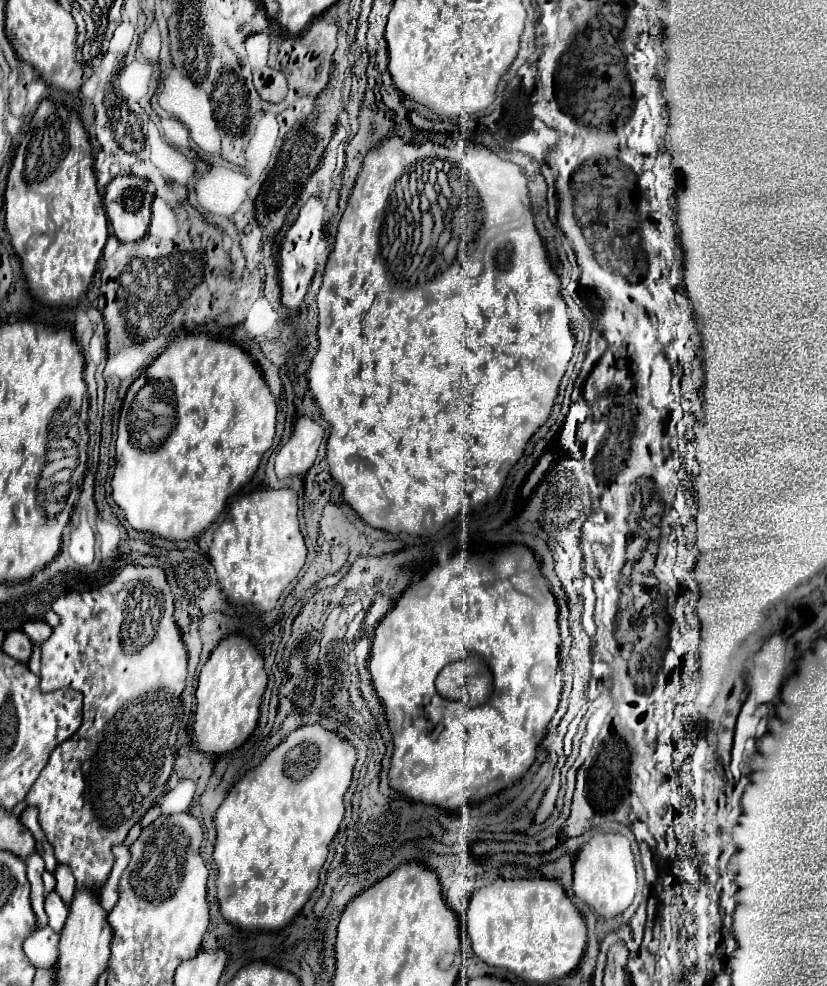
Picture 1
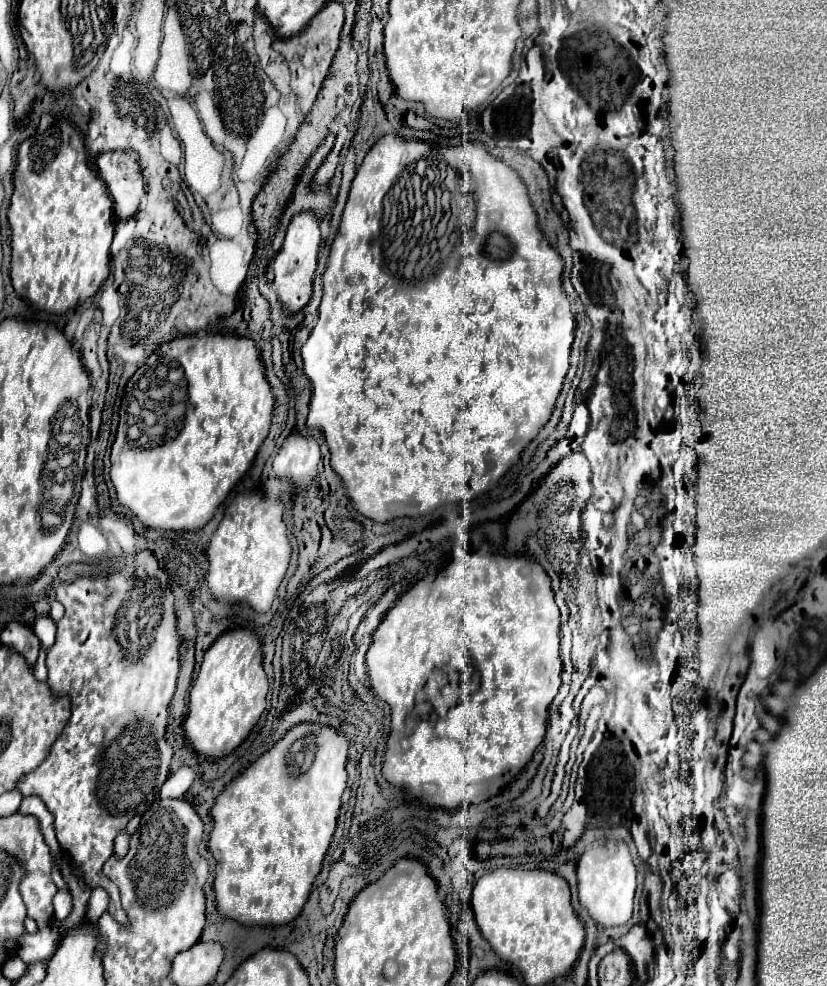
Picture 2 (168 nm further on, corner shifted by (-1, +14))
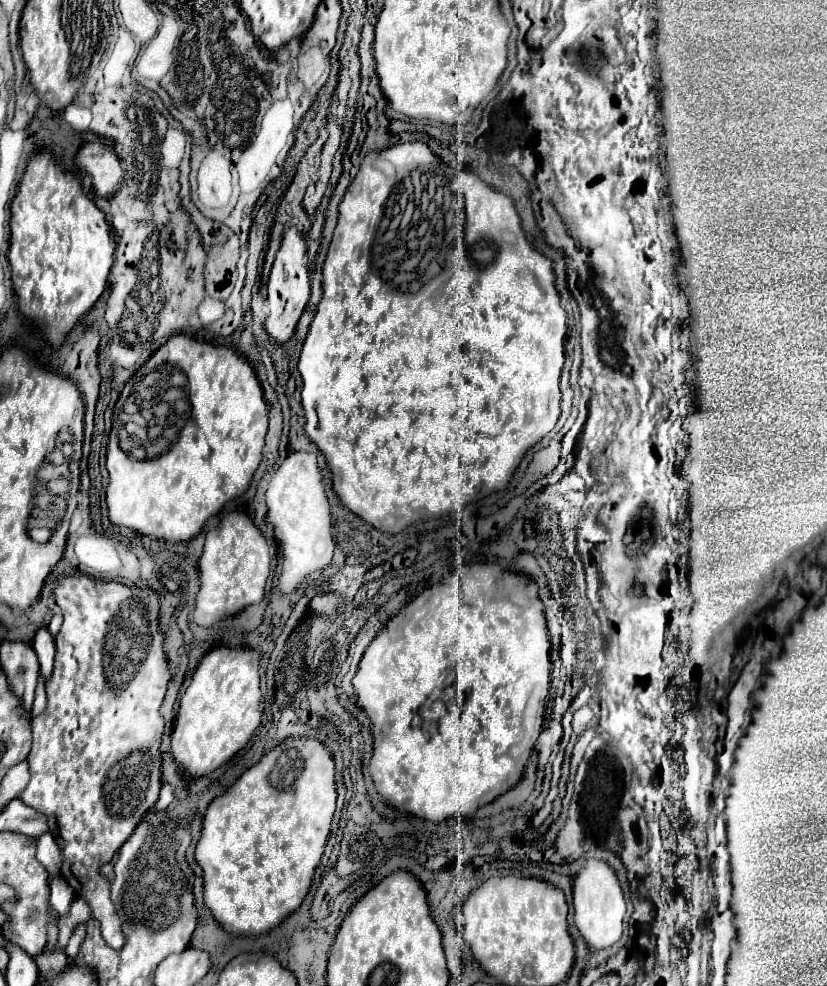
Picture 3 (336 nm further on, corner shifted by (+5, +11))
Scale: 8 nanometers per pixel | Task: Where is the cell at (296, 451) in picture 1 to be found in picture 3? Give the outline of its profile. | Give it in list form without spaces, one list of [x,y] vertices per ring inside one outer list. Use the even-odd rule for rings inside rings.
[[[291,451],[273,473],[265,501],[269,507],[267,519],[275,525],[275,537],[281,543],[285,555],[279,589],[283,593],[291,593],[305,581],[307,575],[325,569],[333,557],[335,543],[331,535],[331,513],[317,467],[317,457],[313,453]]]

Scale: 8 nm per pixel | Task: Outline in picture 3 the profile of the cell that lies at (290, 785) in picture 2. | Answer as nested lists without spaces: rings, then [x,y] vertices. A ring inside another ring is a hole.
[[[289,737],[247,769],[223,795],[215,797],[203,817],[195,859],[203,869],[203,899],[217,923],[229,933],[263,935],[303,903],[315,867],[321,861],[335,811],[335,761],[315,737]]]

